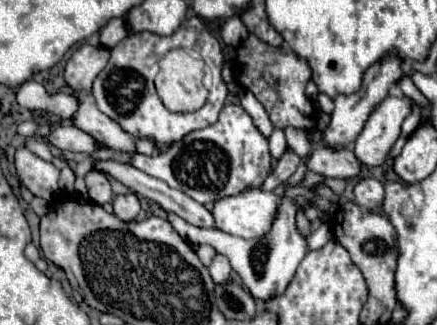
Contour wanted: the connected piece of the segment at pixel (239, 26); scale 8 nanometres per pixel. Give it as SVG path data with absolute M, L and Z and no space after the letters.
M231 17L223 23L221 27L221 35L223 35L223 41L227 45L233 45L233 47L239 47L239 43L243 43L243 39L247 39L247 27L243 25L243 21L239 17Z

